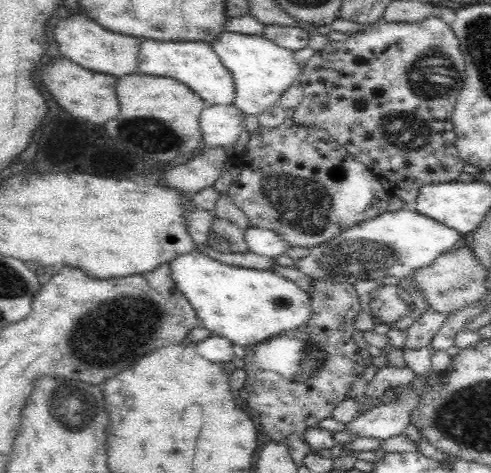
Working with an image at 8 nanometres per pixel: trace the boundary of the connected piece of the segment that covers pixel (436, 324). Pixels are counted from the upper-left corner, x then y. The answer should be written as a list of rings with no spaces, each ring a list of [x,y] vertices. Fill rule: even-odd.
[[[427,307],[427,311],[414,321],[414,324],[407,330],[405,349],[422,350],[431,344],[435,333],[445,324],[446,313],[434,311],[434,308]]]

